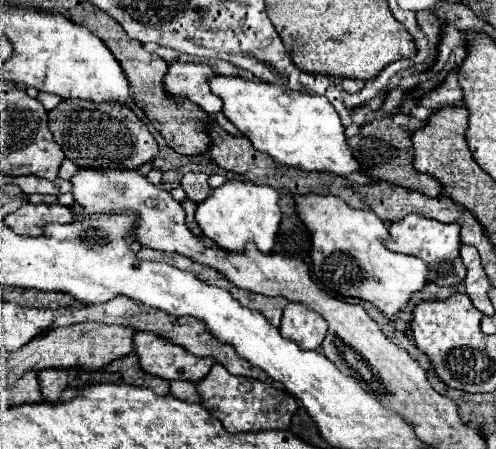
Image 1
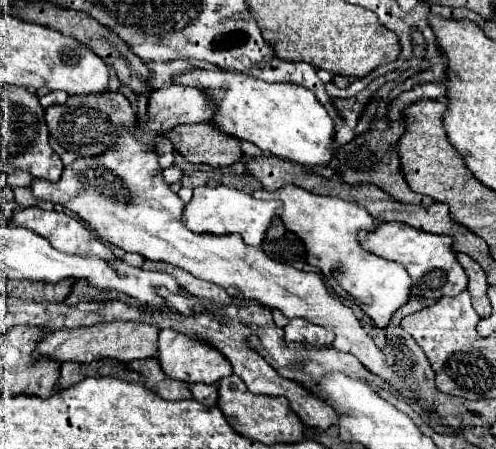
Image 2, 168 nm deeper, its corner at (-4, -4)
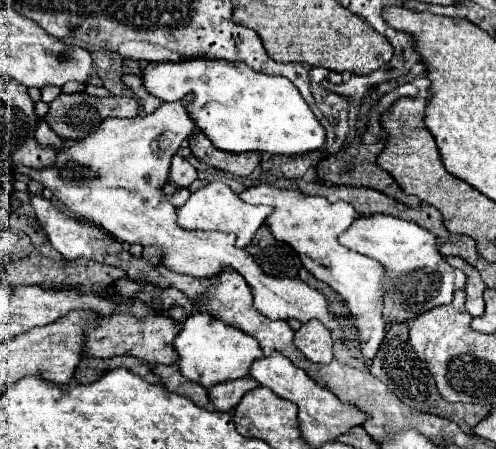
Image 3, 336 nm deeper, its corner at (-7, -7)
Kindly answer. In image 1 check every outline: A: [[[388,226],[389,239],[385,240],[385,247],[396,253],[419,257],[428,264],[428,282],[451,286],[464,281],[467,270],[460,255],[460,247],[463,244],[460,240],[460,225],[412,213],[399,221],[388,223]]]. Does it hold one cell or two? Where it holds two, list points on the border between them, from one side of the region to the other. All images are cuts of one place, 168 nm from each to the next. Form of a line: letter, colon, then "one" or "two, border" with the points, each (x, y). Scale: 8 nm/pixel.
A: one

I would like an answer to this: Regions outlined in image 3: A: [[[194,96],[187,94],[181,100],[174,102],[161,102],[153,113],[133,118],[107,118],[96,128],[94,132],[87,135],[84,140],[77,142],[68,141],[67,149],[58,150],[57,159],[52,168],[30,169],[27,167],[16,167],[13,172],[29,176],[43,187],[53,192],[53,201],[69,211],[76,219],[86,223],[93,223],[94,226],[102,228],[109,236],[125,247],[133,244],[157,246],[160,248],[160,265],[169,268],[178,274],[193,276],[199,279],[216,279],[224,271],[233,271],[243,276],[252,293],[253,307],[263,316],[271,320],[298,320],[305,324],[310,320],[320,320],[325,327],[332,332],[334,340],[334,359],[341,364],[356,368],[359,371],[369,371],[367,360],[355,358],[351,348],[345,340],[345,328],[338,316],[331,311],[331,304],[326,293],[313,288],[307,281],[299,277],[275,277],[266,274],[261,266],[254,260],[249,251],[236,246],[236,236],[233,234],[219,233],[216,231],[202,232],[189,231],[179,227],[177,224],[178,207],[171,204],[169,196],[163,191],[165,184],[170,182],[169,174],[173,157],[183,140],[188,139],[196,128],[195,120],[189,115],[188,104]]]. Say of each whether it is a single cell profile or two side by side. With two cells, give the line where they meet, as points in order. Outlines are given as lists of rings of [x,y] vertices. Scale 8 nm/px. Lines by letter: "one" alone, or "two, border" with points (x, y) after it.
A: one

